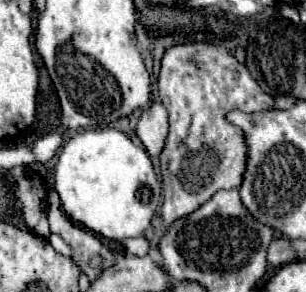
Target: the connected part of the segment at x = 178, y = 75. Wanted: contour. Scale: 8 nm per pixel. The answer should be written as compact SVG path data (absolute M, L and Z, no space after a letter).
M207 42L181 44L165 52L161 62L161 74L159 74L159 98L169 112L169 138L159 156L163 190L165 190L161 218L167 230L175 220L189 216L199 206L203 206L217 190L241 186L243 166L247 164L247 144L243 132L237 126L225 122L225 114L235 108L243 112L269 110L273 108L273 98L263 94L263 90L259 90L259 84L251 78L249 70L243 64L239 64L227 48L207 44Z

